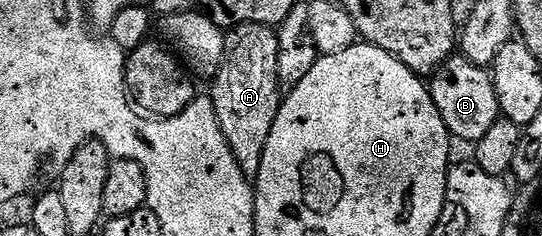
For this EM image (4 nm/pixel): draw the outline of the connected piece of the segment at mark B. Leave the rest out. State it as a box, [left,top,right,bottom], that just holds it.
[428,58,500,146]

